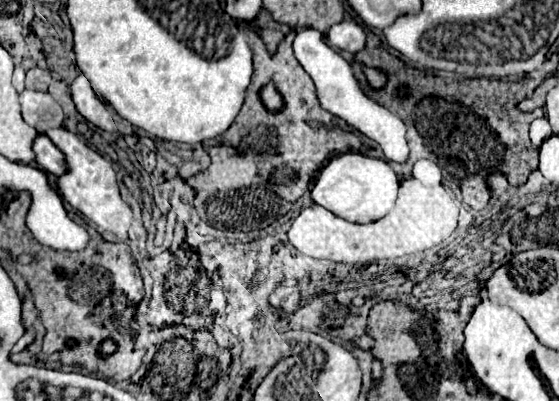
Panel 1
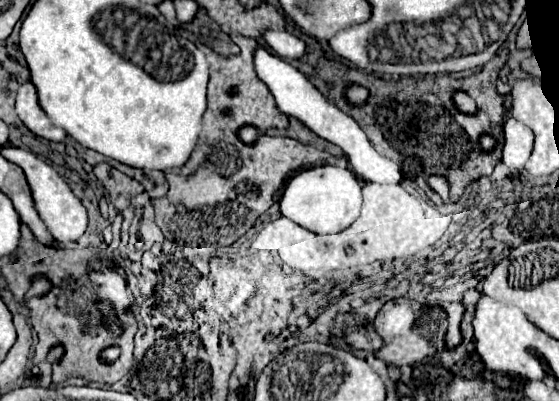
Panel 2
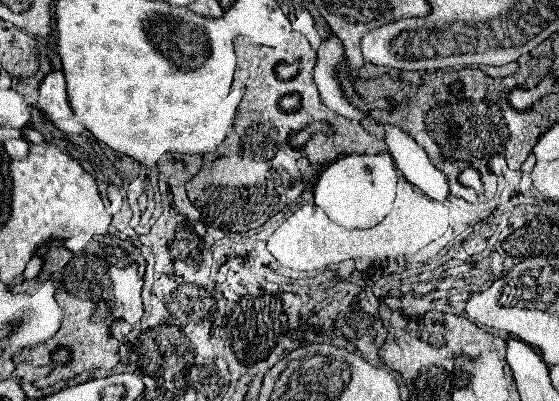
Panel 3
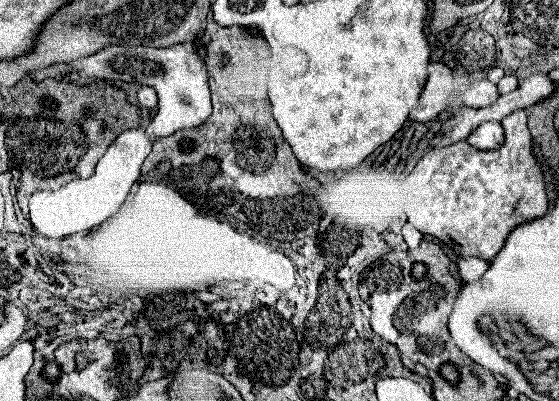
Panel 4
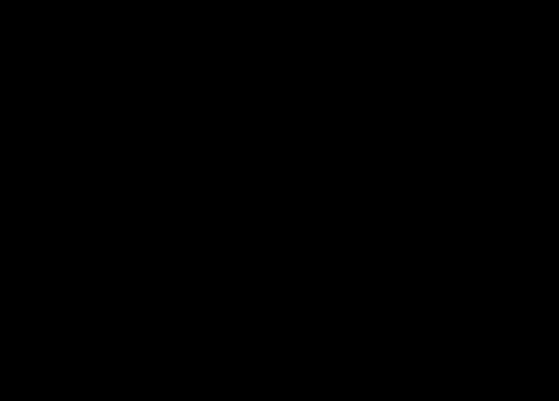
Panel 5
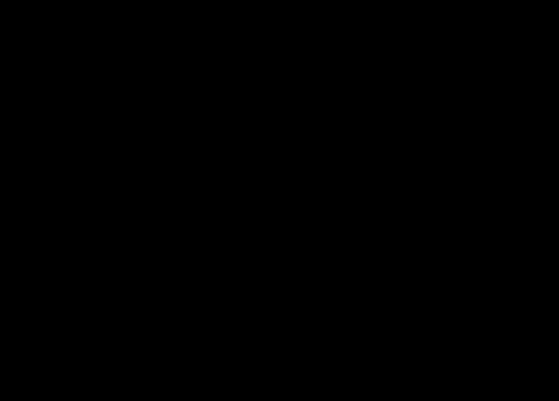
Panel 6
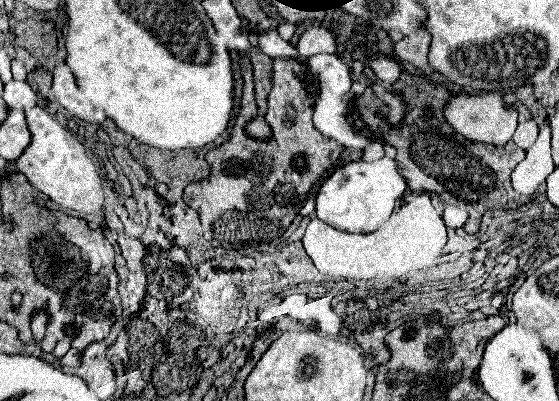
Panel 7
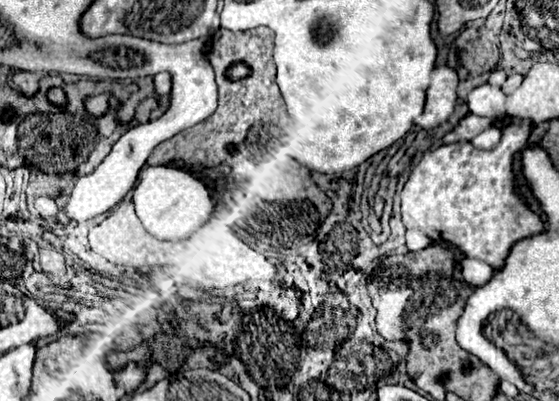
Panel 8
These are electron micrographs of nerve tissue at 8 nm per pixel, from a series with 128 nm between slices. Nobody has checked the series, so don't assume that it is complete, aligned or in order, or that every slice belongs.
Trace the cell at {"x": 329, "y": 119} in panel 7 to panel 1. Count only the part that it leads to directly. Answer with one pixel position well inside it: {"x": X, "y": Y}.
{"x": 339, "y": 94}

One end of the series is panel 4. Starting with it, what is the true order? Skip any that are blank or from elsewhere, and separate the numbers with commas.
4, 8, 3, 2, 1, 7

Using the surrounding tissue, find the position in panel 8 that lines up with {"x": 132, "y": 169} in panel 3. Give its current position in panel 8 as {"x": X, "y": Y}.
{"x": 376, "y": 166}

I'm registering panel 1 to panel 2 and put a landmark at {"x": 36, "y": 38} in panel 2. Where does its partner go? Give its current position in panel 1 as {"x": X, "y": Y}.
{"x": 92, "y": 5}

